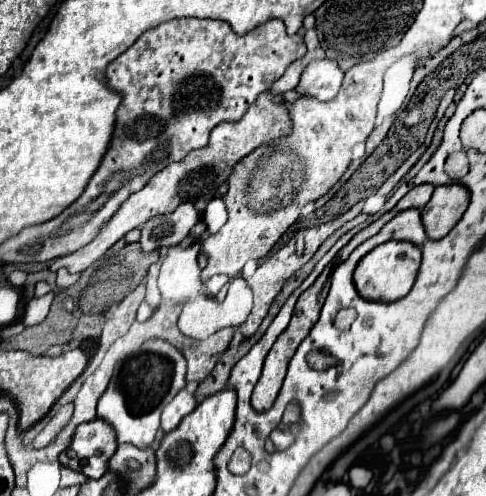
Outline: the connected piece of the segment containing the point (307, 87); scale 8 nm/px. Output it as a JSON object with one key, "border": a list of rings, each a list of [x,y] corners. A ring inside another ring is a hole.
{"border":[[[330,58],[314,60],[310,66],[306,66],[298,90],[306,96],[314,96],[318,100],[332,100],[344,80],[344,70],[340,70],[338,62],[332,62]]]}

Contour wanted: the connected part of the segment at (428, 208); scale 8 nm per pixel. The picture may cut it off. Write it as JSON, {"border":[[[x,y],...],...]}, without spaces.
{"border":[[[460,184],[450,186],[438,186],[430,198],[430,202],[420,210],[422,224],[426,230],[426,236],[430,240],[444,238],[448,230],[462,218],[470,194]]]}

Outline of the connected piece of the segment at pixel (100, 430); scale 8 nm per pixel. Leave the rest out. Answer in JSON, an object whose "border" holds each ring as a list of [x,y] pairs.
{"border":[[[102,420],[80,424],[66,450],[60,454],[60,464],[82,472],[88,478],[100,478],[106,472],[108,460],[116,452],[114,430]]]}

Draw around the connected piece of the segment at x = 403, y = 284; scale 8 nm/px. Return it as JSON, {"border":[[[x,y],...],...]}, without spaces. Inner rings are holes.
{"border":[[[390,240],[386,244],[376,246],[372,252],[368,252],[354,270],[354,286],[358,294],[366,300],[376,302],[394,302],[406,296],[414,284],[414,278],[418,274],[420,266],[420,250],[410,242],[396,242]]]}

